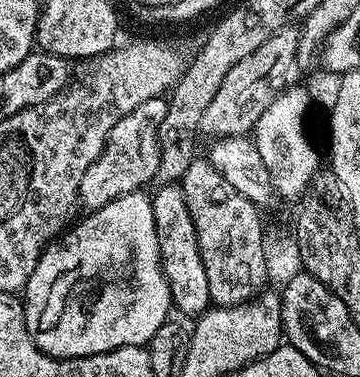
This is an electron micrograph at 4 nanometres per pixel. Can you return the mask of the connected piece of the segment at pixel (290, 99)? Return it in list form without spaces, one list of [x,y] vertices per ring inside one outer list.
[[[284,87],[265,114],[255,124],[253,139],[261,158],[269,169],[276,193],[292,202],[298,201],[311,184],[311,179],[320,171],[319,156],[307,137],[307,111],[311,108],[311,96],[303,88]]]

